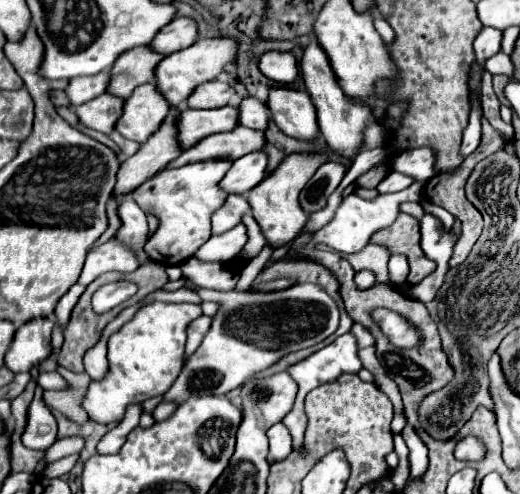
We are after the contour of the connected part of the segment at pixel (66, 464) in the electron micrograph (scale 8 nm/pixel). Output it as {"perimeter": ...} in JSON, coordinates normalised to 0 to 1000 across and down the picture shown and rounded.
{"perimeter":[[[144,919],[144,923],[129,923],[129,927],[117,927],[117,931],[110,931],[110,935],[98,935],[94,947],[87,951],[87,964],[94,964],[94,968],[121,964],[121,960],[129,960],[129,955],[144,943],[148,931],[152,931],[152,919]]]}

